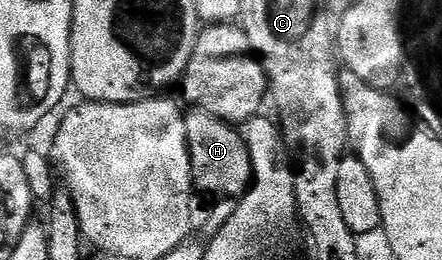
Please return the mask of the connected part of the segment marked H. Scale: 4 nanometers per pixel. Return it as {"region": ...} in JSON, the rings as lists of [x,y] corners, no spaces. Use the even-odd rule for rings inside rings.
{"region":[[[190,111],[186,116],[186,138],[191,152],[191,174],[194,189],[205,196],[207,214],[201,226],[212,235],[224,226],[236,211],[251,184],[252,160],[242,133],[230,123],[203,111]]]}

